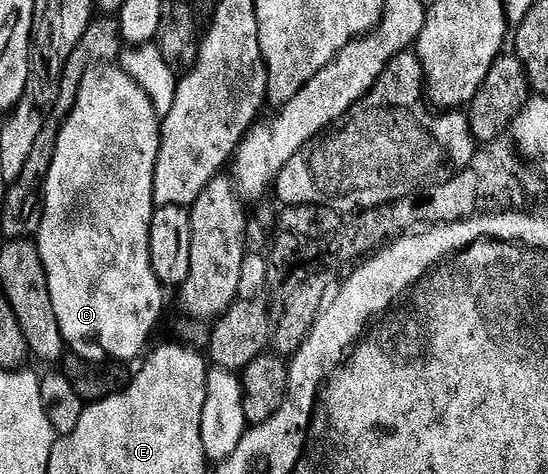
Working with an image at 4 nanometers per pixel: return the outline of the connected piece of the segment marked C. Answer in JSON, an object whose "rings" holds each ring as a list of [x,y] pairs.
{"rings":[[[119,64],[90,66],[86,75],[82,75],[76,102],[54,147],[50,175],[44,184],[44,214],[34,238],[42,255],[42,267],[46,267],[50,303],[54,303],[54,315],[58,315],[58,327],[65,342],[72,346],[93,341],[104,352],[101,354],[120,363],[139,358],[149,348],[148,340],[164,309],[166,289],[150,263],[150,223],[157,206],[154,167],[160,150],[160,122],[146,91]]]}

